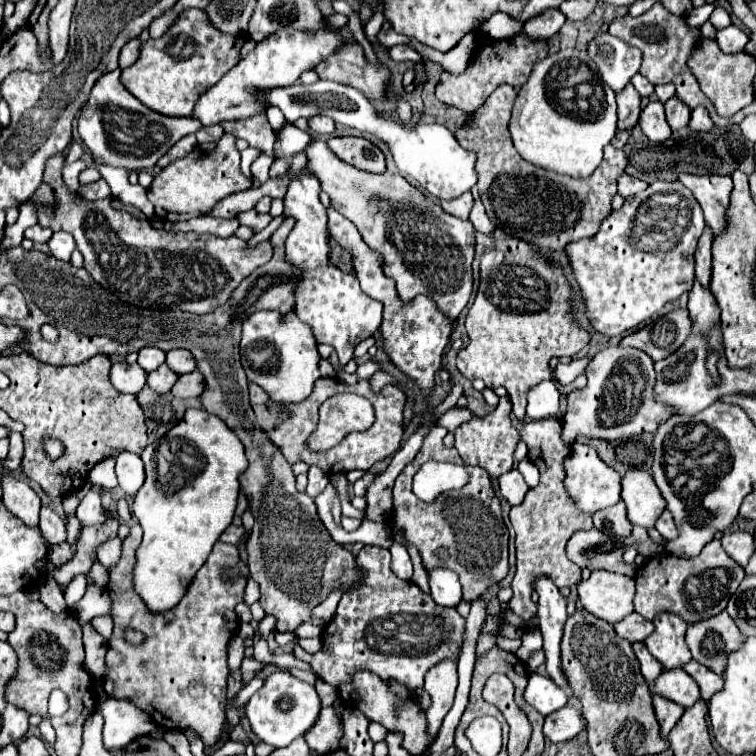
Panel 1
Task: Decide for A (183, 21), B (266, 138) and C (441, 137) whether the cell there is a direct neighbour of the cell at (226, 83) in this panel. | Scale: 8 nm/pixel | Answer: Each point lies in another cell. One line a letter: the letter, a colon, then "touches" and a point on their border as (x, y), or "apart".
A: touches (210, 87)
B: touches (242, 117)
C: touches (264, 89)

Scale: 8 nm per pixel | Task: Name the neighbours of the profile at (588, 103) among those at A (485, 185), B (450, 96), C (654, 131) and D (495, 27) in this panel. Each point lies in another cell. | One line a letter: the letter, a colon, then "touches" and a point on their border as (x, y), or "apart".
A: touches (541, 166)
B: touches (531, 70)
C: apart
D: apart

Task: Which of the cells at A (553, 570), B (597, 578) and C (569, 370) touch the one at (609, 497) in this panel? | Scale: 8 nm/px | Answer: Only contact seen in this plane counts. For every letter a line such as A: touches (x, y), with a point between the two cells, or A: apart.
A: touches (566, 487)
B: apart
C: apart

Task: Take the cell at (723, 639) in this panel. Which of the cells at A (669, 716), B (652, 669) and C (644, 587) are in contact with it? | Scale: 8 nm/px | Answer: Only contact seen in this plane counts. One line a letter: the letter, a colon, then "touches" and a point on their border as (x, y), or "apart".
A: apart
B: apart
C: touches (707, 618)

